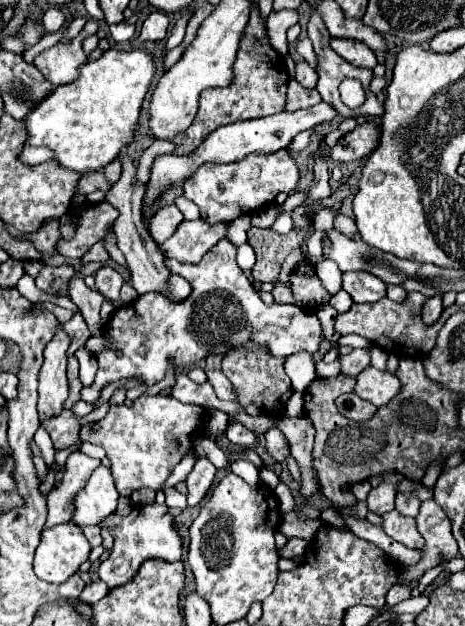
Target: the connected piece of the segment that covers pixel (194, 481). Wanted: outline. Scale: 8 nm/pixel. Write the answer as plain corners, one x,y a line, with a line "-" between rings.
198,458
196,460
194,470
186,478
188,506
198,506
204,500
204,496
210,490
210,484
214,480
214,474
216,474
216,468
206,458

